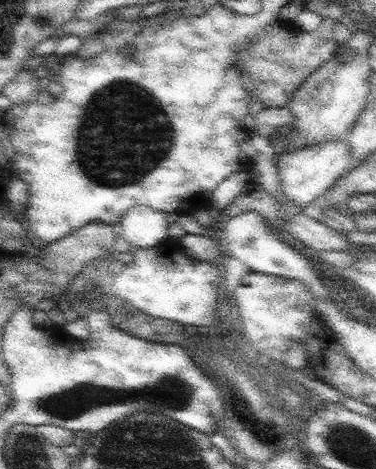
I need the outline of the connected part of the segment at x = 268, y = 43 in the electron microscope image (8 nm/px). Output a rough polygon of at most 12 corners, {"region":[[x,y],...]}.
{"region":[[279,20],[240,50],[254,99],[288,105],[334,57],[336,20]]}

